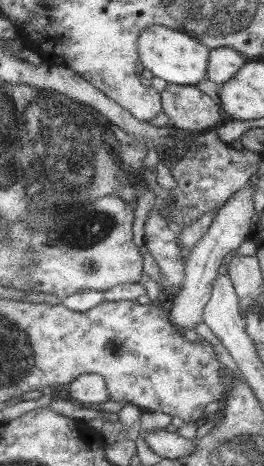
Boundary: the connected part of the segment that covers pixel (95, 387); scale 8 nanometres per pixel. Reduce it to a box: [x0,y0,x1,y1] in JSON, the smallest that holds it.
[67,374,109,408]

